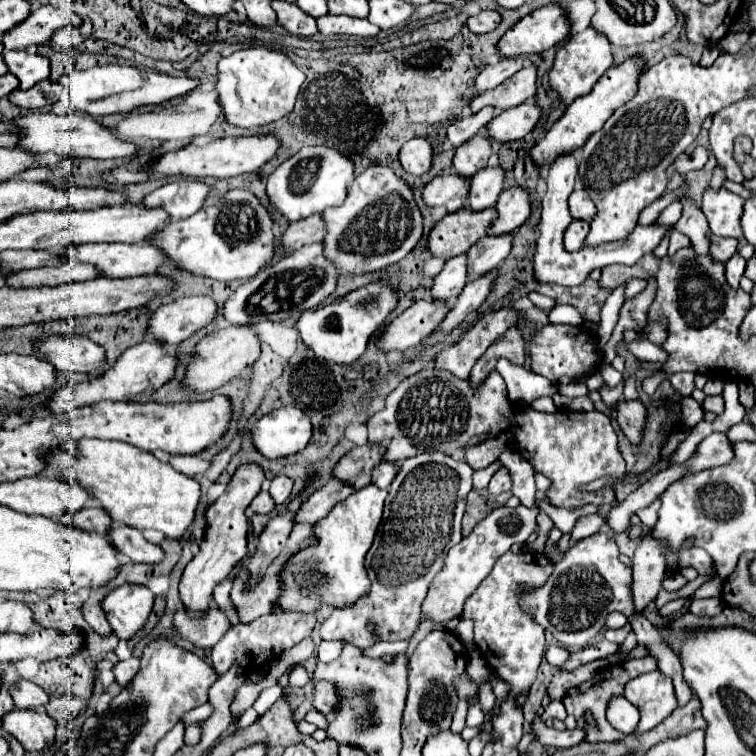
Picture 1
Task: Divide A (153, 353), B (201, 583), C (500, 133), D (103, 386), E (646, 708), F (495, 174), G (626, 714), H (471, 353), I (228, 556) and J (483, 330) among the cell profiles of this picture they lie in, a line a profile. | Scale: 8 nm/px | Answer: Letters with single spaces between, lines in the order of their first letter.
A D
B I
C
E
F
G
H J

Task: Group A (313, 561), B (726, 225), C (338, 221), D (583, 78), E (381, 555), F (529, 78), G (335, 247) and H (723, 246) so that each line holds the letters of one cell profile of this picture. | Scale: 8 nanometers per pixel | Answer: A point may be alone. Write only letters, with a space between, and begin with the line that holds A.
A
B
C G
D
E
F
H

